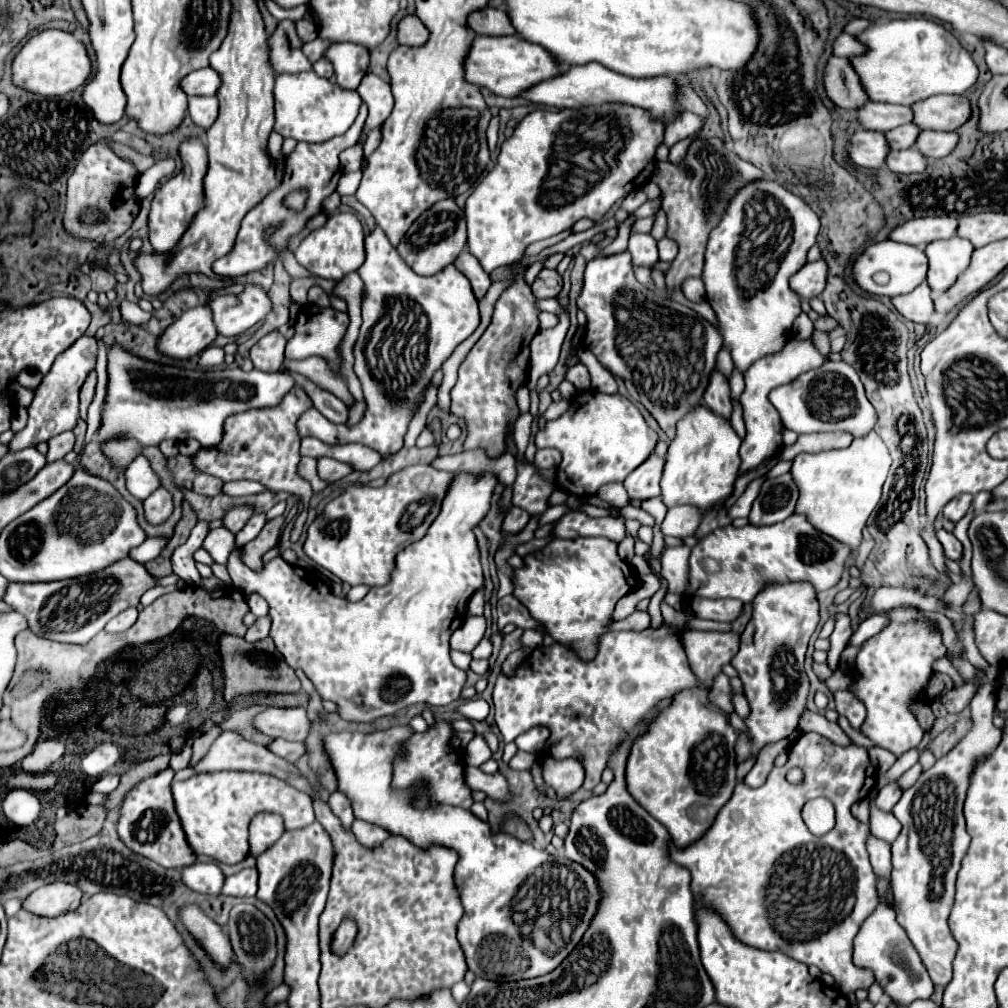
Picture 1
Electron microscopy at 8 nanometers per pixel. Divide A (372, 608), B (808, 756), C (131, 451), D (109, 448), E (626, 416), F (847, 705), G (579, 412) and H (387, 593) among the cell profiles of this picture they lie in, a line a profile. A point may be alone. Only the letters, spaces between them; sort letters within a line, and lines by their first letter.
A H
B
C D
E G
F

